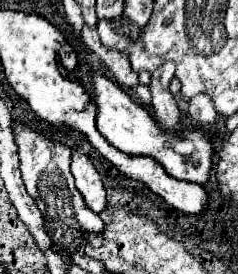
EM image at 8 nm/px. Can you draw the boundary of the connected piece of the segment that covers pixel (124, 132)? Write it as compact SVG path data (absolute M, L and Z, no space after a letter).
M95 74L93 86L95 86L95 104L97 104L97 128L111 146L115 146L125 154L151 156L159 160L165 172L177 180L207 184L211 172L213 146L203 130L183 130L179 134L169 132L153 120L153 116L145 106L137 104L125 90L121 90L109 78Z

